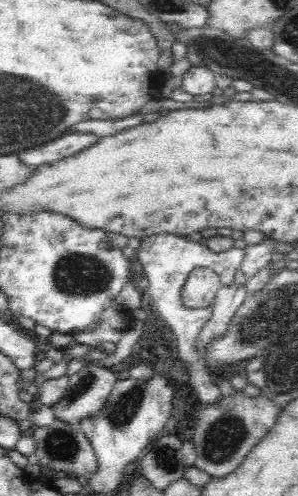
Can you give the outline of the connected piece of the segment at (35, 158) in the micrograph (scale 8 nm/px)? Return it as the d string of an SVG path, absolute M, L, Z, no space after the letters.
M68 131L53 141L44 143L39 147L21 151L18 153L19 160L25 162L31 168L35 169L39 165L49 165L55 161L61 161L65 157L71 157L91 145L95 145L100 137L89 133Z

